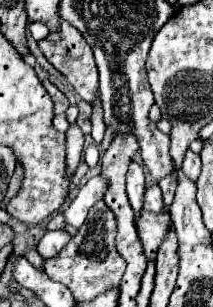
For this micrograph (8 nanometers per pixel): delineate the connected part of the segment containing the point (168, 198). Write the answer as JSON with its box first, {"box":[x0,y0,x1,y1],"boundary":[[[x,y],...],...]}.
{"box":[158,174,176,212],"boundary":[[[172,174],[172,176],[166,176],[166,178],[162,178],[162,180],[158,182],[158,186],[160,186],[160,190],[162,190],[162,196],[164,196],[164,212],[168,212],[168,210],[170,210],[170,204],[172,204],[172,200],[174,200],[176,176]]]}

